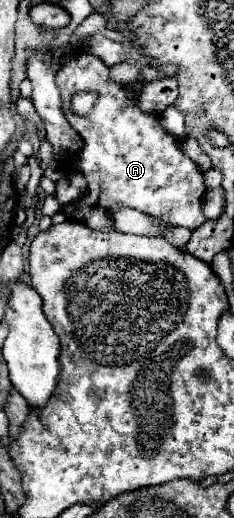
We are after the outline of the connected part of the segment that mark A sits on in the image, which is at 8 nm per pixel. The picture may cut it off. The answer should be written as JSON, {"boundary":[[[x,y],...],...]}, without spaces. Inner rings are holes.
{"boundary":[[[80,50],[56,74],[56,84],[60,88],[64,114],[66,114],[68,122],[72,124],[72,128],[84,140],[84,148],[74,156],[72,166],[88,180],[88,194],[84,198],[64,206],[62,214],[66,214],[70,220],[84,222],[88,228],[110,232],[110,230],[114,230],[110,206],[112,204],[126,204],[134,210],[140,210],[140,212],[156,218],[162,224],[185,227],[191,231],[202,226],[206,220],[202,214],[202,194],[206,192],[202,170],[178,148],[176,140],[162,130],[158,116],[142,112],[136,104],[128,104],[124,86],[110,82],[108,72],[110,72],[110,68],[100,58]],[[78,92],[98,92],[98,102],[94,104],[90,114],[80,116],[70,108],[70,100]]]}

